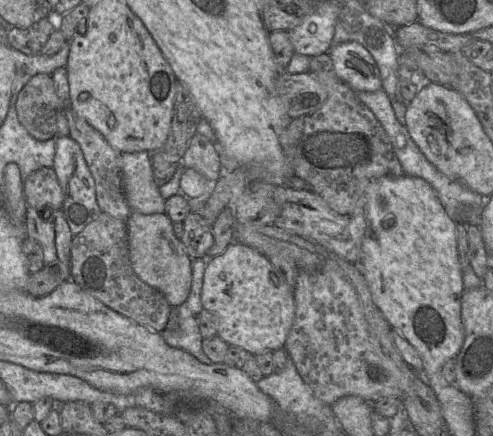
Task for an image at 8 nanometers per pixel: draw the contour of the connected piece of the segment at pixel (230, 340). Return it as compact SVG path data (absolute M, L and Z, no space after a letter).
M234 241L220 255L207 260L201 290L203 309L210 311L217 321L217 335L229 346L238 346L251 355L284 348L294 321L293 289L287 284L268 258L254 248Z

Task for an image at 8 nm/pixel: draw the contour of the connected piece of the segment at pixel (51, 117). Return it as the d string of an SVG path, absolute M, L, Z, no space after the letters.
M37 74L21 89L16 102L20 123L36 140L55 136L60 102L51 75Z

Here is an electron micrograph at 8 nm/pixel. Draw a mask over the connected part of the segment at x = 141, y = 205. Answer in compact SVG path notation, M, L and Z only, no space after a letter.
M127 152L121 157L122 182L131 211L165 213L165 201L153 179L151 153Z

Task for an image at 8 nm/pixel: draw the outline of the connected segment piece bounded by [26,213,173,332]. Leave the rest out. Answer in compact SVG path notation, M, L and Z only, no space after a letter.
M100 213L96 219L73 237L70 263L53 262L44 265L36 273L30 273L26 284L26 291L33 296L45 296L70 279L88 294L101 301L105 306L132 319L136 323L158 332L163 332L166 329L173 307L159 290L143 282L134 272L129 259L126 220L112 217L106 213Z

